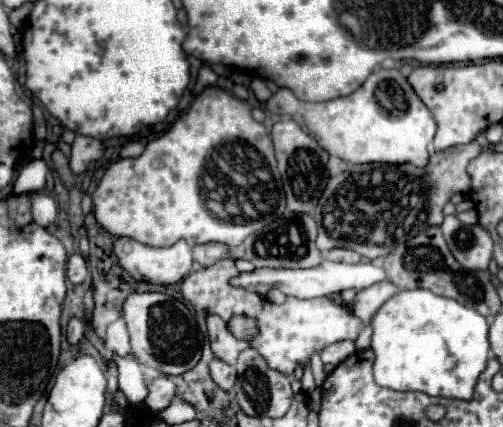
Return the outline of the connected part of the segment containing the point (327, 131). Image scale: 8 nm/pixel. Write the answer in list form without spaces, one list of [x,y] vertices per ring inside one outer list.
[[[378,69],[350,97],[338,97],[324,103],[298,101],[290,89],[278,89],[266,101],[266,109],[270,113],[290,115],[292,119],[302,121],[316,137],[318,145],[322,145],[330,155],[336,155],[348,163],[428,165],[428,145],[434,141],[438,127],[432,113],[398,69]]]

